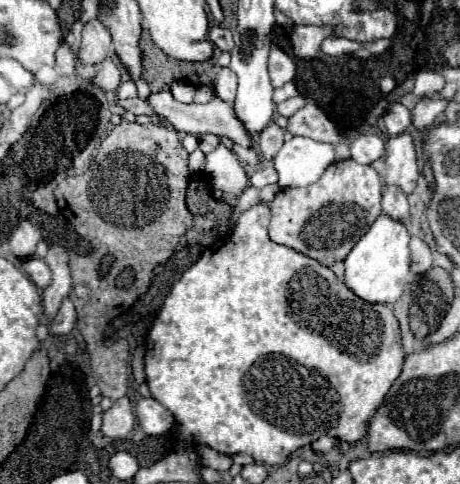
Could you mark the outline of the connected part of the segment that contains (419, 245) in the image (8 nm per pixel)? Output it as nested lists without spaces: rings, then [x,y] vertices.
[[[412,237],[410,251],[412,251],[410,269],[414,273],[426,273],[432,267],[432,251],[430,251],[428,243],[422,237]]]

